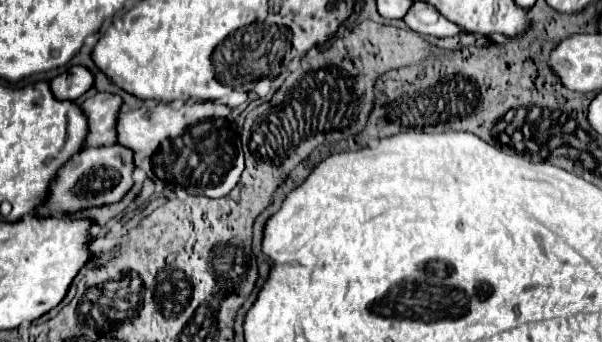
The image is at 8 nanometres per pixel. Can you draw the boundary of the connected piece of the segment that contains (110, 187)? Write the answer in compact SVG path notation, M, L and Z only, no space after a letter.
M120 144L102 146L102 148L84 148L58 172L58 178L52 184L46 204L40 206L36 214L46 216L48 208L56 212L76 212L122 200L122 196L134 186L132 172L136 170L136 166L132 154L134 152L130 152L126 146Z

